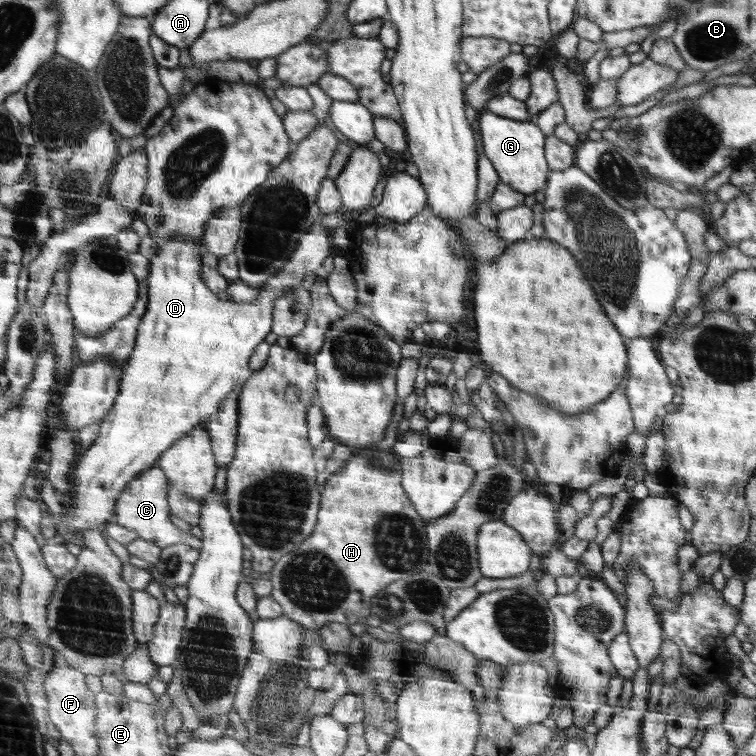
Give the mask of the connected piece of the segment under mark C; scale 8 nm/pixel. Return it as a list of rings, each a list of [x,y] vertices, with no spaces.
[[[158,463],[152,464],[152,468],[142,472],[140,476],[133,480],[124,488],[120,500],[116,500],[114,508],[116,523],[134,530],[140,538],[156,543],[161,549],[172,544],[188,544],[196,550],[202,548],[202,540],[192,535],[190,531],[184,531],[170,519],[171,511],[167,500],[167,477]]]

